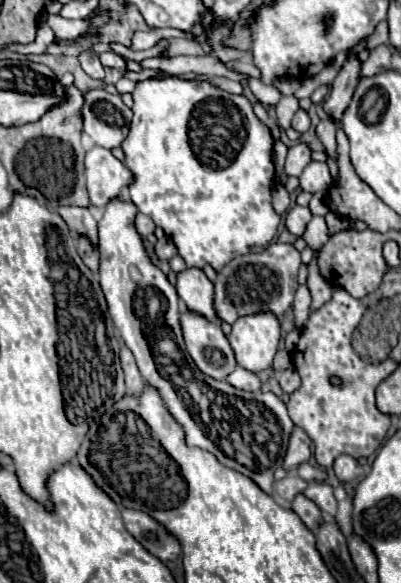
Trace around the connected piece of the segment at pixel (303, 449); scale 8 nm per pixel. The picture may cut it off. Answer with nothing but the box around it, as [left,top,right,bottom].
[284,426,310,470]

